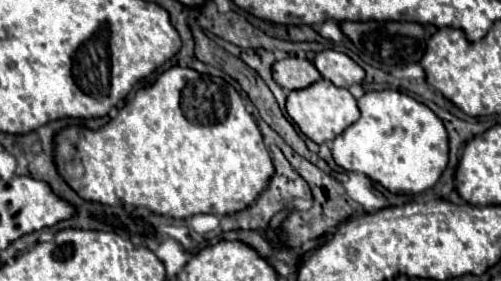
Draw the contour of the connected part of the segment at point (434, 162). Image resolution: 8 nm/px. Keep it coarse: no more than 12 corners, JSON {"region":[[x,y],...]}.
{"region":[[368,91],[332,157],[390,193],[430,189],[444,123],[402,91]]}

